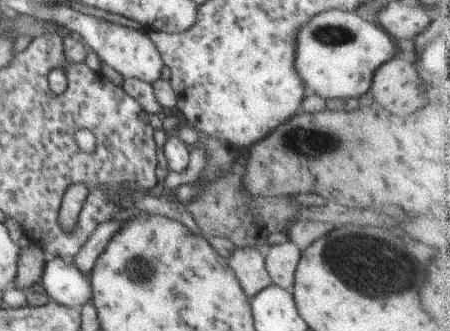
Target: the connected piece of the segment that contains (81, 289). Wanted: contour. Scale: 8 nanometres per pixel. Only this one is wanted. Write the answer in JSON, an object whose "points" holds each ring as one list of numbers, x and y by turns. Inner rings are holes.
{"points":[[48,257,41,275,41,286,50,301,63,307,80,309,91,302,91,282,73,263,60,257]]}

